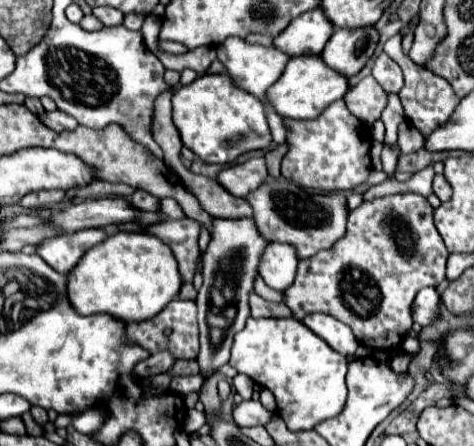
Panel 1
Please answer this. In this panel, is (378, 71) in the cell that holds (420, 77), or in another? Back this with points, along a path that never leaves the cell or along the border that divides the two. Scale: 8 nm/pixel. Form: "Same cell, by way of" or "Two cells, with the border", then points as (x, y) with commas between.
Two cells, with the border (384, 52), (394, 62), (398, 63), (404, 75), (404, 85), (398, 94)

